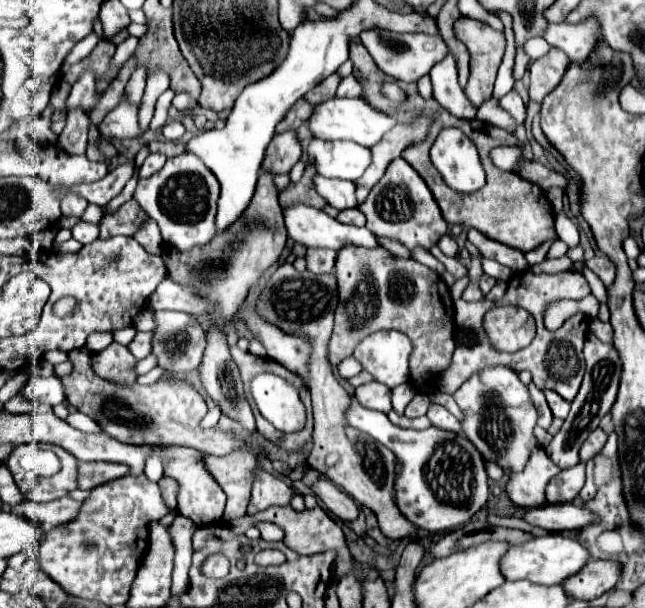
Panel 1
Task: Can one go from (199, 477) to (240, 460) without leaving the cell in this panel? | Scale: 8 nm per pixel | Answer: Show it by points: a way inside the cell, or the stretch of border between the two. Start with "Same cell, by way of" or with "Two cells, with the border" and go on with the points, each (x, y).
Two cells, with the border (202, 457), (202, 462), (206, 464), (207, 471), (211, 473), (211, 477), (215, 478), (219, 487), (225, 492), (226, 507), (224, 510)

